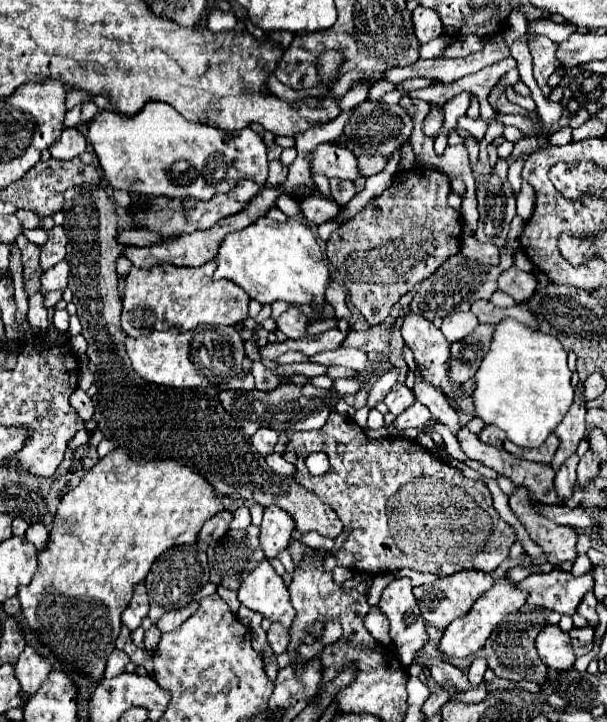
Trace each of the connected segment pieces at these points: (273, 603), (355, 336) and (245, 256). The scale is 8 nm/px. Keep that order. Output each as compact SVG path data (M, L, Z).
M266 559L242 581L238 597L244 607L270 621L280 621L288 629L296 617L284 579L276 575Z
M398 315L390 327L386 327L382 323L382 325L368 327L366 331L350 331L342 347L354 347L354 349L360 349L364 353L388 349L390 355L392 355L390 357L392 365L399 369L397 382L404 383L407 374L407 364L402 351L404 346L402 333L400 333L402 323L404 323L404 315Z
M262 217L254 225L238 233L230 233L220 243L216 263L218 269L214 279L234 281L250 295L250 299L260 303L274 303L280 299L296 305L310 305L316 321L322 321L326 289L332 279L330 267L310 227L306 227L298 217L292 217L288 223L276 223L268 217Z

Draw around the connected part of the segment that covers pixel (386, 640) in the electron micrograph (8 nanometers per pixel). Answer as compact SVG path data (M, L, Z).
M378 607L370 609L370 613L366 613L366 621L364 621L364 627L368 629L368 633L384 643L384 645L390 645L390 623L386 623L386 617L382 615L382 611Z

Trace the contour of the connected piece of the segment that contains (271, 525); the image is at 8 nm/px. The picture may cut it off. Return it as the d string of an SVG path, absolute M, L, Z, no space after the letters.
M271 505L264 509L260 525L260 545L268 559L274 559L284 547L288 547L290 535L296 529L294 519L280 507Z

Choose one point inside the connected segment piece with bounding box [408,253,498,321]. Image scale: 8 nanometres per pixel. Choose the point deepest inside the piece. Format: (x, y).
(459, 282)

